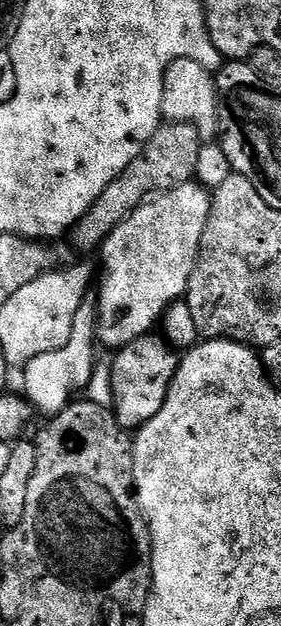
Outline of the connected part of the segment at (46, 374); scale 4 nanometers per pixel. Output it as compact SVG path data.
M87 299L78 307L70 322L72 330L69 339L60 350L51 353L42 353L24 365L24 397L28 403L46 417L53 417L63 410L82 389L87 390L93 382L94 363L97 349L97 302Z

